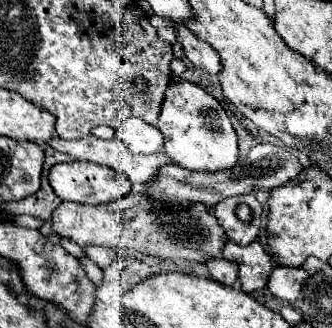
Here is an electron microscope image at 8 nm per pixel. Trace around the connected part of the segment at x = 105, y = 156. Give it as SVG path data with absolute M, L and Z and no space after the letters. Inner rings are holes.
M87 135L83 139L61 139L61 137L53 137L49 141L49 145L61 153L67 153L67 155L73 155L77 161L91 161L91 163L97 163L97 165L107 165L107 167L113 167L115 171L123 173L133 185L143 185L147 181L153 179L153 173L157 173L157 165L165 165L165 163L171 163L169 157L165 157L165 153L151 153L151 155L135 155L135 153L129 153L125 149L125 145L121 145L121 141L117 141L117 137L105 141L105 139L97 139L95 135Z

